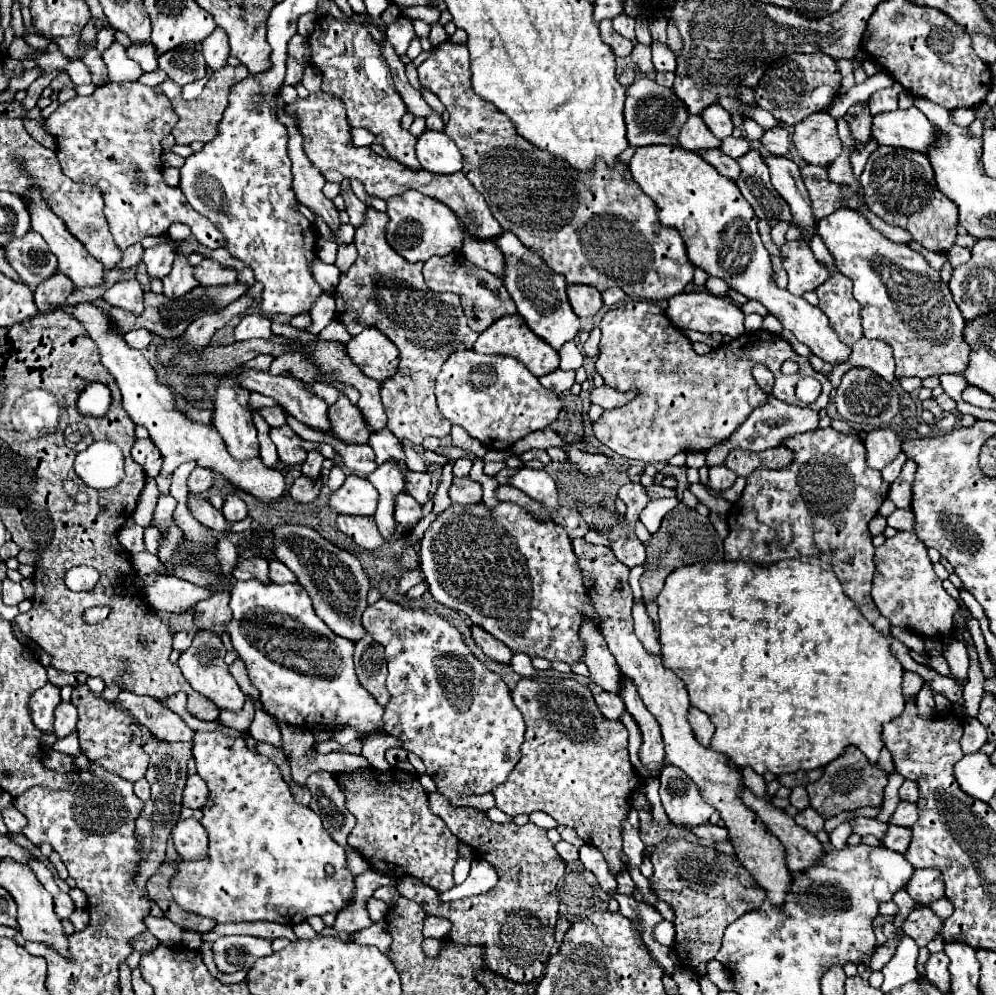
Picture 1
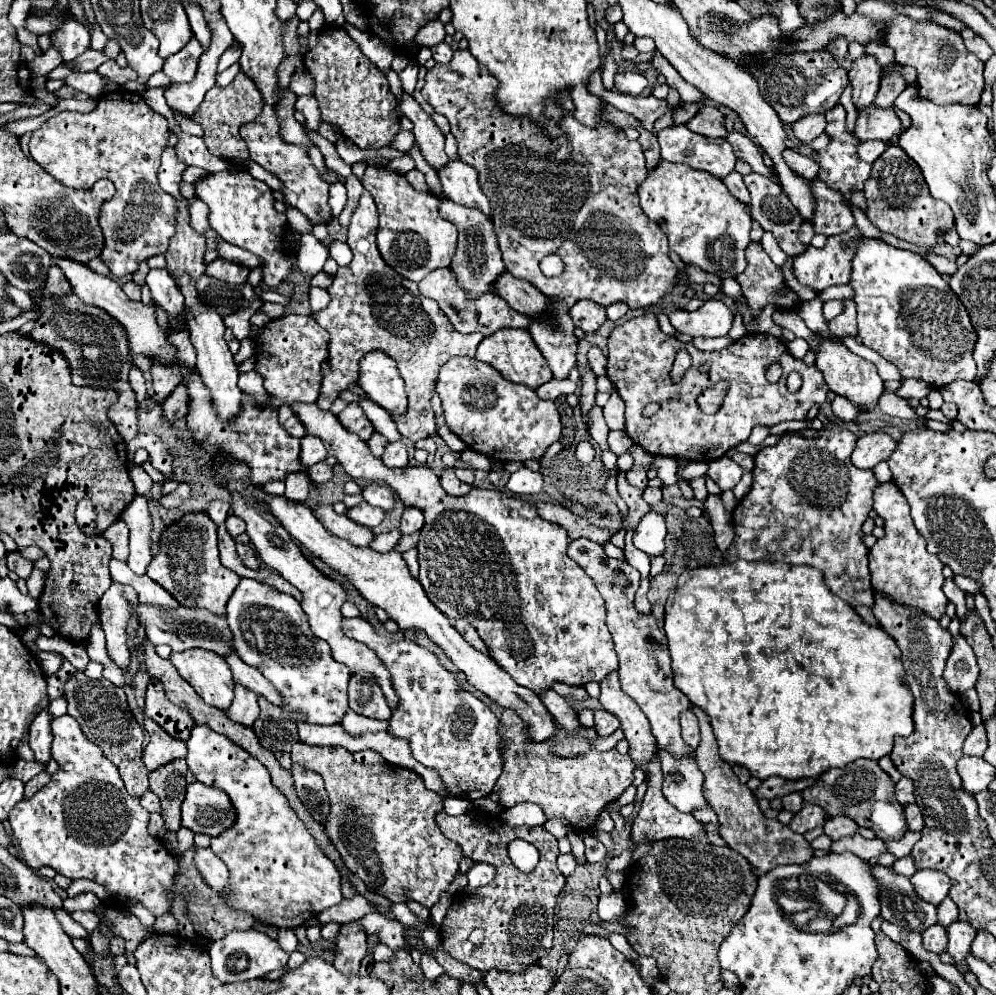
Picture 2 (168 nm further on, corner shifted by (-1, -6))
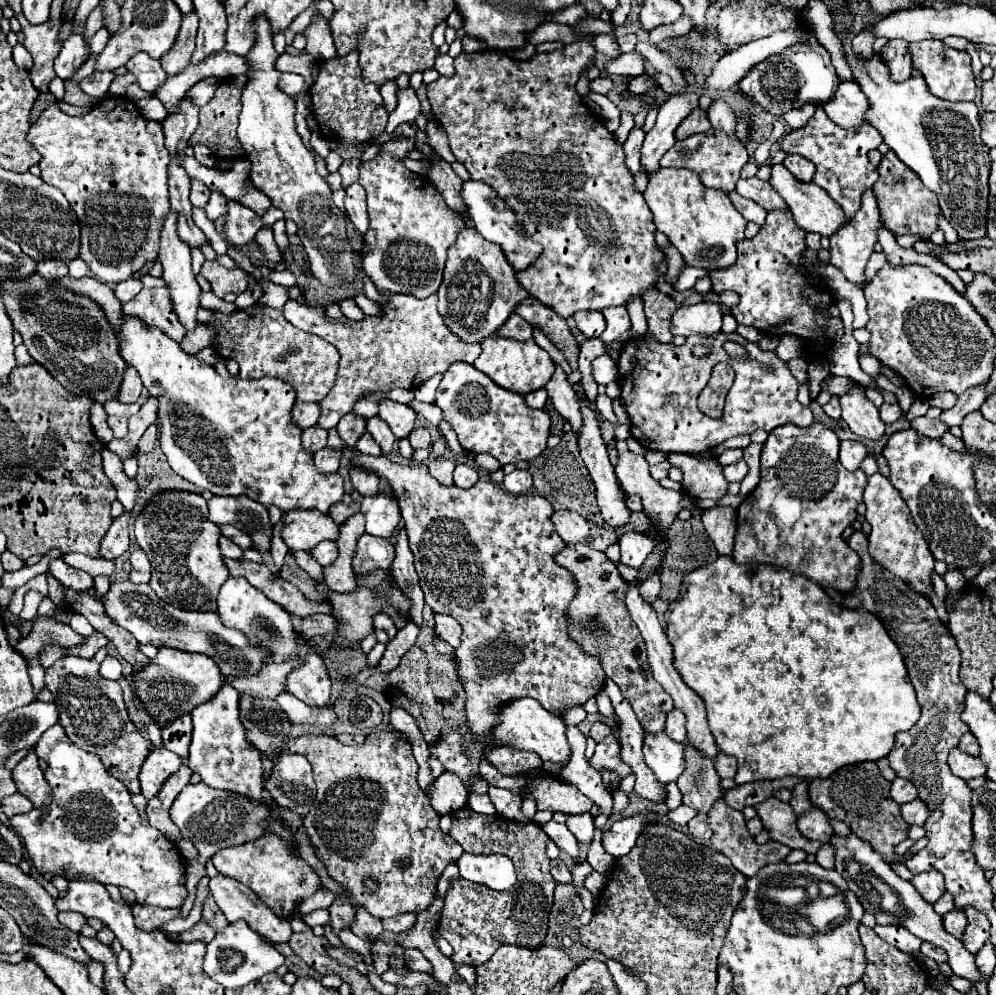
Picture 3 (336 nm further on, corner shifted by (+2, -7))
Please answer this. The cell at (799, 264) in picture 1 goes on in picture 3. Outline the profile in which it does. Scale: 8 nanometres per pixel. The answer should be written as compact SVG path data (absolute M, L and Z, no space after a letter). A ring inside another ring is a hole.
M872 187L866 189L862 193L862 207L860 211L854 215L854 219L850 219L850 223L846 227L842 227L838 233L834 233L834 237L830 237L830 255L832 255L832 265L838 267L846 279L850 283L856 283L856 285L866 285L866 275L864 275L864 269L866 269L866 263L872 255L872 249L878 241L878 231L884 229L882 225L882 217L878 213L878 203L876 203L876 197L874 197L874 191Z

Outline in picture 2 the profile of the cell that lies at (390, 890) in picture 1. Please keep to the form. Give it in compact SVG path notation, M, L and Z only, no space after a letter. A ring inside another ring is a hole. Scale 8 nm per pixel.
M391 902L391 912L403 926L413 926L413 924L417 926L417 918L407 908L407 902Z

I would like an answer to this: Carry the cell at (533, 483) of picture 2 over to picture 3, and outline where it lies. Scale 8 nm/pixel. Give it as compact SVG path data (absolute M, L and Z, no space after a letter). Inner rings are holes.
M516 469L516 471L512 471L510 475L504 477L502 485L510 493L516 493L516 495L526 493L526 491L532 489L532 477L530 477L530 473L526 469Z

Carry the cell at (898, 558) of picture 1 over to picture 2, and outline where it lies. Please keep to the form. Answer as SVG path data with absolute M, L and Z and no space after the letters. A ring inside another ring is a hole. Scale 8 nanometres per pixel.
M893 482L879 484L875 488L873 508L881 518L885 518L885 536L877 540L875 546L869 550L869 570L873 588L887 600L893 600L907 608L917 608L925 616L941 620L945 616L945 608L949 602L947 596L941 592L945 580L941 574L943 564L941 560L937 560L937 556L925 550L925 538L917 532L911 520L905 496L901 496L901 490Z

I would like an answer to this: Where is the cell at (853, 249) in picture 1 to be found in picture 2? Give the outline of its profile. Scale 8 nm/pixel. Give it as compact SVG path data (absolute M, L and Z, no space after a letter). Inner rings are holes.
M859 236L853 240L855 256L851 264L853 300L857 304L859 338L867 348L877 350L887 362L895 364L901 378L917 378L933 388L943 388L955 380L975 380L977 364L973 364L973 346L977 334L969 322L969 314L961 300L953 294L941 274L919 254L895 248L883 240Z

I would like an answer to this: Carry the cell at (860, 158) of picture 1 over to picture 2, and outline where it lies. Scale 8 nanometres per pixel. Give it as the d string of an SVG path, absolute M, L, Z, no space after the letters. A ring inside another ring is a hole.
M852 206L852 212L856 221L855 223L863 236L882 240L881 231L877 227L873 226L873 224L858 207Z

